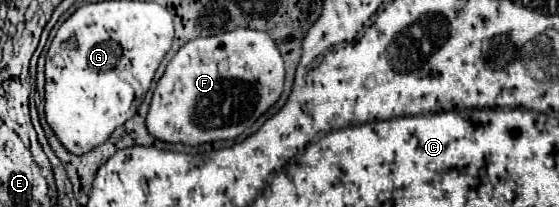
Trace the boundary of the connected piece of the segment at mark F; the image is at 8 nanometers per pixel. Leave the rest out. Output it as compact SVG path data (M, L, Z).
M237 28L181 46L161 76L147 114L147 130L163 142L203 144L243 134L283 92L283 58L267 32Z

